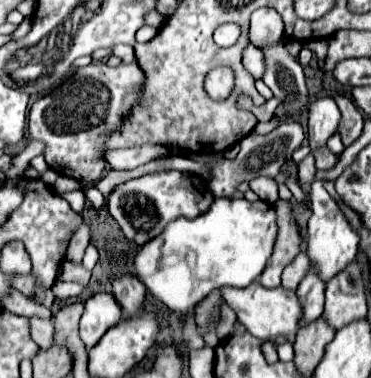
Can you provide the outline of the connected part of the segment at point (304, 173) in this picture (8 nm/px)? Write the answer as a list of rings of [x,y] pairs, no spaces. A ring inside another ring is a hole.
[[[312,153],[298,165],[298,175],[300,175],[300,181],[302,181],[302,189],[308,193],[310,191],[310,185],[314,181],[314,173],[316,173],[316,165],[314,165],[314,157]]]

